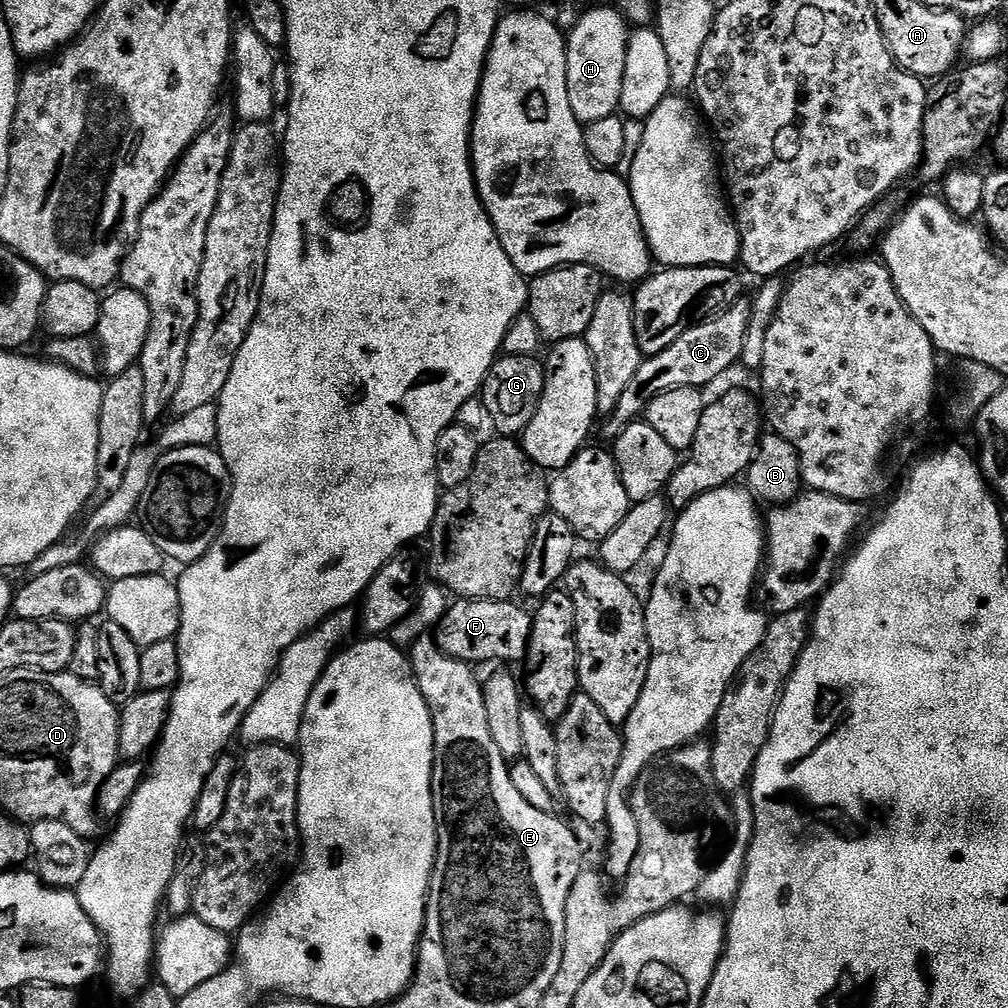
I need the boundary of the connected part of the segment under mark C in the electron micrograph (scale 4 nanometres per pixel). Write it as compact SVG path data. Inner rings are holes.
M741 298L735 304L717 312L715 316L693 323L673 344L666 346L666 350L644 359L638 366L638 374L634 374L634 378L630 378L626 385L611 417L603 421L605 434L609 438L615 438L627 424L639 421L649 402L658 394L671 388L701 389L722 370L739 361L742 346L746 342L746 326L750 326L751 313L751 303Z

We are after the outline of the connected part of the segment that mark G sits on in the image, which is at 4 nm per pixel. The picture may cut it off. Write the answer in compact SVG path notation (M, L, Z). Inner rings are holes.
M501 355L492 363L492 368L486 374L482 399L491 427L496 427L495 431L499 435L516 438L530 426L544 393L546 368L538 361L536 356Z

